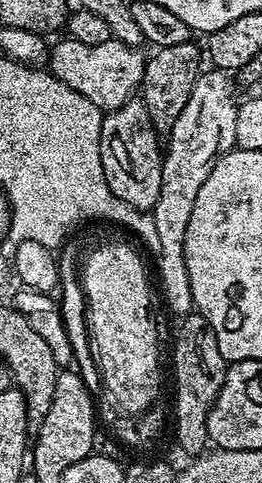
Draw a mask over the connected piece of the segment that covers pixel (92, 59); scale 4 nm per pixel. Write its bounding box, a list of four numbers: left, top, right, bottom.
[48,37,146,112]

